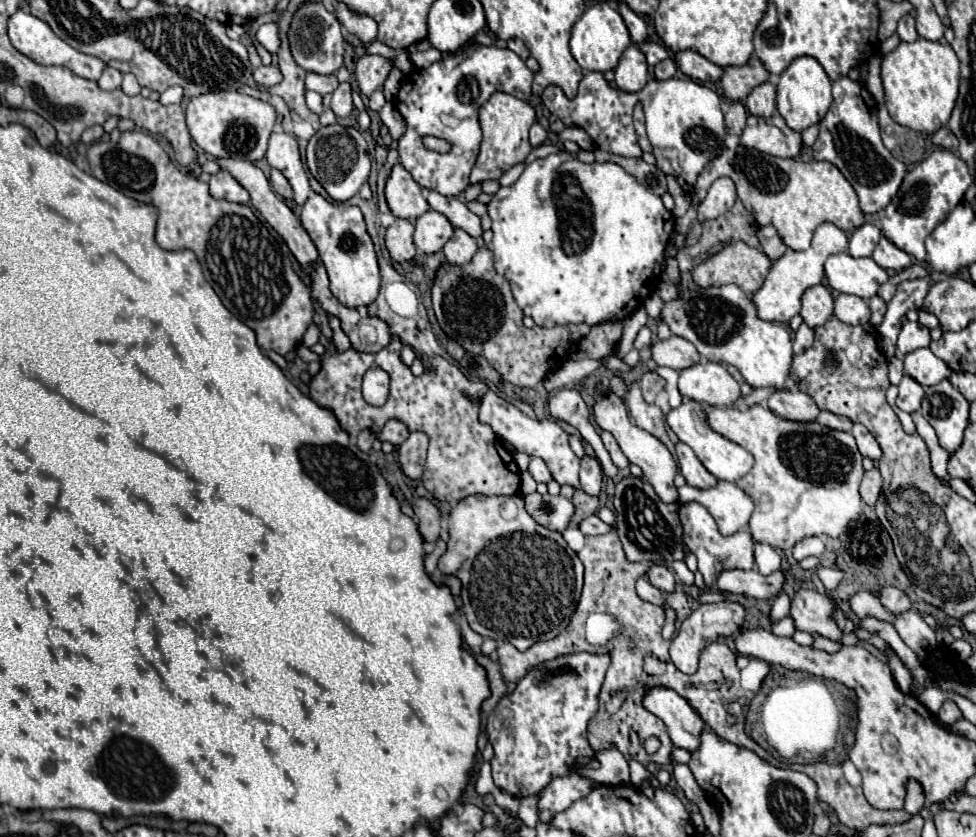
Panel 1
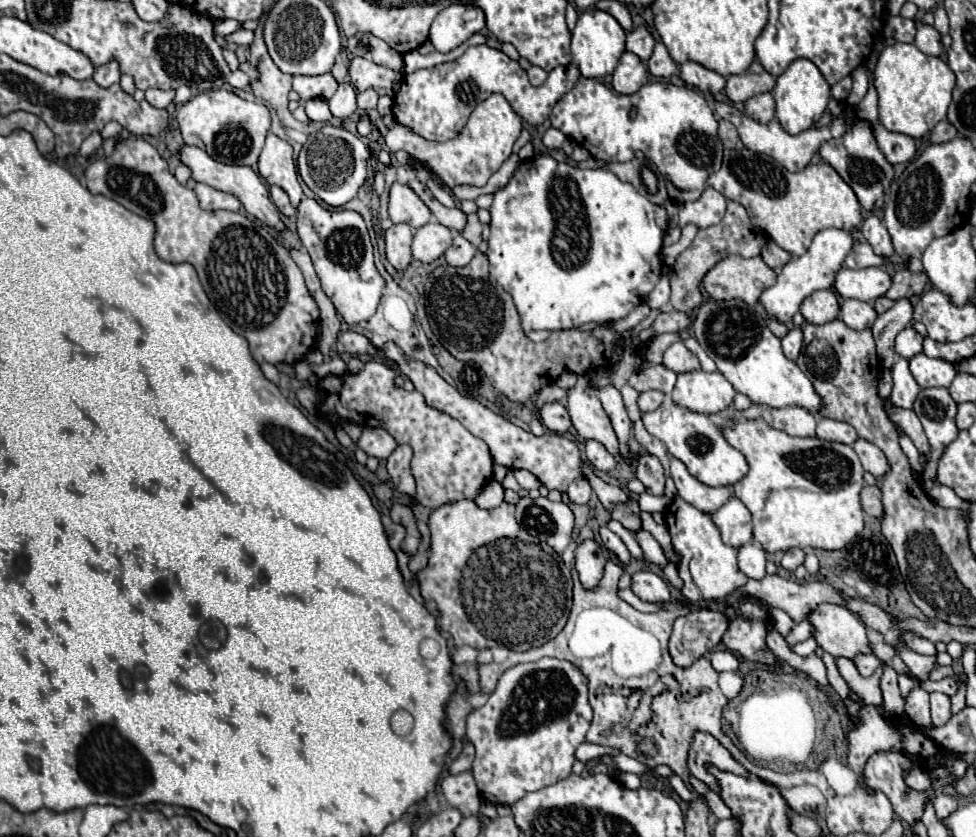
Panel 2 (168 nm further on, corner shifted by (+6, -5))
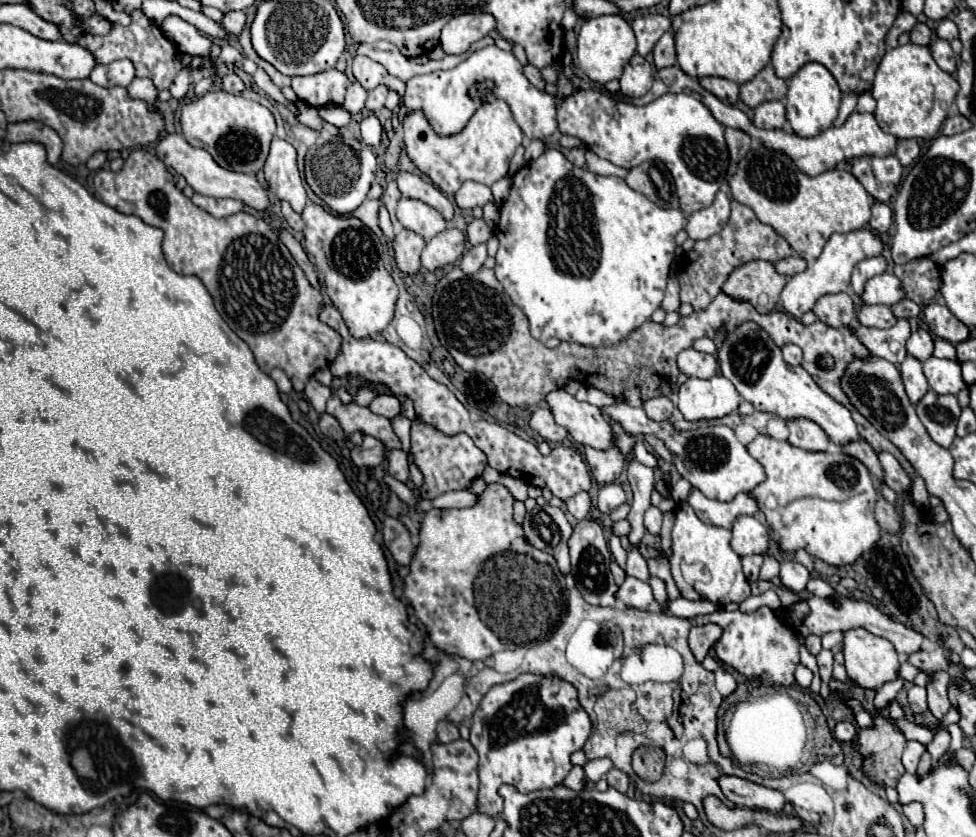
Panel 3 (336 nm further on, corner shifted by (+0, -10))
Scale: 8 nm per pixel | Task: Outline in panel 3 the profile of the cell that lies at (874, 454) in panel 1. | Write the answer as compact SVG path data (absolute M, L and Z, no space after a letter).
M880 453L878 459L880 459L882 469L884 469L884 483L890 489L894 489L898 495L902 495L904 491L908 491L910 485L912 485L912 479L906 475L906 471L896 461L896 457L890 455L890 453Z

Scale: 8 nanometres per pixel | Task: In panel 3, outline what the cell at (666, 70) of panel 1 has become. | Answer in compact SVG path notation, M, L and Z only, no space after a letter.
M666 31L660 37L660 41L656 43L652 55L654 55L654 63L656 63L658 69L676 65L676 51L674 51L674 35L672 35L672 31Z

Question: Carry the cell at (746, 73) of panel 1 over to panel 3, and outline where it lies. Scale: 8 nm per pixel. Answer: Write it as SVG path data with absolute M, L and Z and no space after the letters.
M766 65L754 79L740 85L740 99L748 107L756 107L764 101L784 99L786 97L786 81L774 75L772 65Z

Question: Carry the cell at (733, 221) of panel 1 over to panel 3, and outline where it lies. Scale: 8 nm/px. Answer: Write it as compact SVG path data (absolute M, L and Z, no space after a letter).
M732 199L732 215L726 223L726 227L712 235L710 239L704 241L696 241L694 249L682 255L682 269L680 269L680 301L682 303L690 303L694 307L694 311L704 311L710 301L720 293L722 283L726 281L726 277L730 275L730 271L738 265L744 265L748 261L754 259L764 259L770 263L776 263L784 257L792 255L792 249L788 245L786 239L782 239L770 225L764 225L758 221L756 213L752 209L748 209L746 205L740 205L738 201Z

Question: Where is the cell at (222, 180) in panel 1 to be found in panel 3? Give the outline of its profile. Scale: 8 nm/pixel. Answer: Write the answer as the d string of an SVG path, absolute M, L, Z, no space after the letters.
M194 193L192 201L202 207L204 211L208 211L210 215L214 217L230 217L230 215L236 215L244 209L244 203L242 201L236 201L236 199L214 199L214 197L208 197L208 195L200 195L200 193Z

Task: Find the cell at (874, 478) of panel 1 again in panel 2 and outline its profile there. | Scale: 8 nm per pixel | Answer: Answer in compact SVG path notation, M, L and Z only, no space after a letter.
M864 486L862 488L862 508L866 514L876 516L876 518L880 518L884 514L878 486Z

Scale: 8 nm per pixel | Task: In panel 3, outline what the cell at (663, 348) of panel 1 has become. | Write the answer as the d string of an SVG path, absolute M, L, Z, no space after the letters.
M684 349L678 355L678 369L688 377L710 379L718 373L718 361L712 355L706 355L694 349Z

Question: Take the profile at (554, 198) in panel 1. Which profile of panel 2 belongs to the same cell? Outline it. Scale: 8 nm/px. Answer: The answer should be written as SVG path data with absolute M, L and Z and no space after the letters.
M536 154L534 158L520 162L510 182L494 194L494 204L490 208L490 214L492 214L492 220L490 220L492 236L488 240L488 254L486 254L490 262L490 274L514 298L524 330L566 330L566 328L580 328L590 322L608 324L608 322L622 320L638 304L646 300L646 296L652 292L654 284L660 278L660 270L662 270L660 250L662 250L662 238L669 227L668 212L664 206L652 204L642 194L638 194L638 190L632 184L618 180L610 170L604 170L604 168L582 170L566 162L558 162L550 154Z

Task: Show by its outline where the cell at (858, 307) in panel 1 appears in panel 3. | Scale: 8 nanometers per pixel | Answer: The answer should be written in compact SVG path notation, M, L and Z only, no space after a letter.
M864 305L858 311L858 323L864 327L886 329L896 323L896 317L892 315L890 307L886 307L886 305Z

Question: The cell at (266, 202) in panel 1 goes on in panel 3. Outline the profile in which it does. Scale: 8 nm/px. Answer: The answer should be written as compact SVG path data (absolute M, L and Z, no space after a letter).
M178 133L164 135L164 137L160 139L158 147L156 147L156 155L158 155L168 167L172 167L178 175L186 177L188 185L190 185L196 193L210 195L210 197L232 197L232 199L238 199L238 201L246 203L248 207L252 207L252 209L256 209L256 211L266 211L268 205L270 205L268 193L262 189L262 185L258 183L256 175L246 175L246 173L236 173L236 171L222 169L222 167L212 159L212 155L210 155L206 149L188 145L188 141L186 141L182 135L178 135Z

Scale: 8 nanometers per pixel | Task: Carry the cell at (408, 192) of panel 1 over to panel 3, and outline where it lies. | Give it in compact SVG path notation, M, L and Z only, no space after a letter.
M402 197L398 201L396 217L406 229L420 233L426 241L446 229L446 221L436 209L432 209L424 201L410 199L410 197Z

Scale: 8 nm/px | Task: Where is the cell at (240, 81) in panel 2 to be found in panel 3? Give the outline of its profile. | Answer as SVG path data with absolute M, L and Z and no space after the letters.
M228 73L228 75L222 77L222 89L232 93L232 95L240 95L246 89L246 85L244 85L244 81L236 73Z

